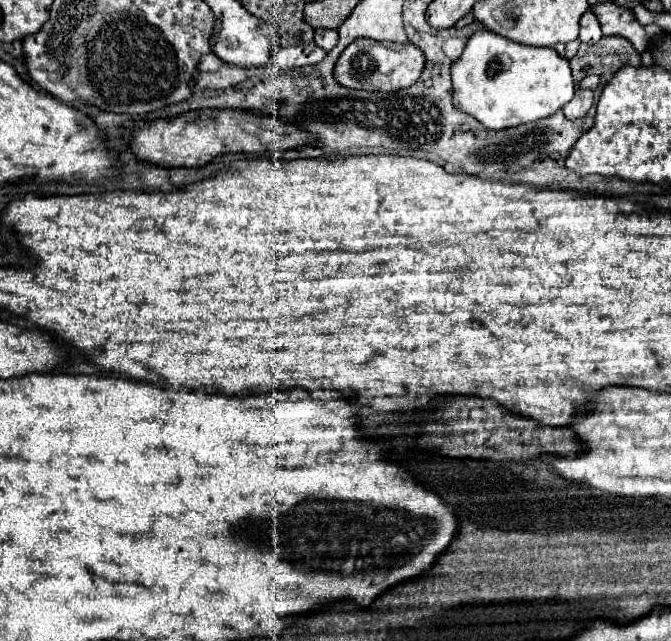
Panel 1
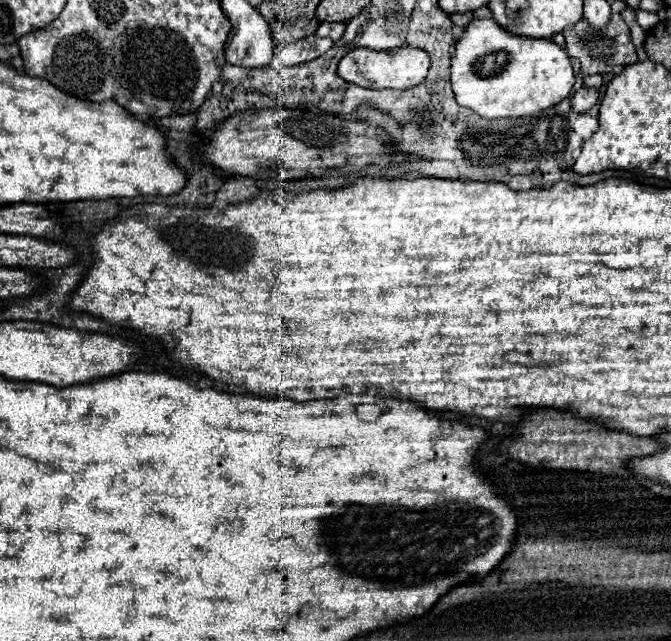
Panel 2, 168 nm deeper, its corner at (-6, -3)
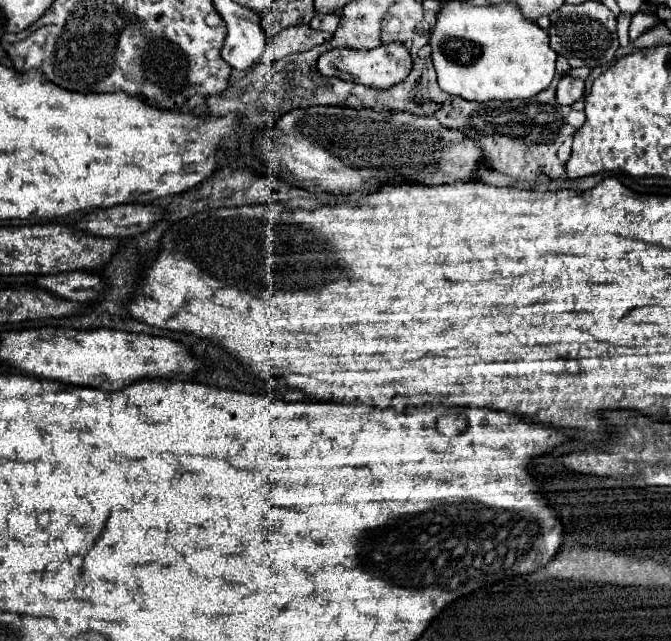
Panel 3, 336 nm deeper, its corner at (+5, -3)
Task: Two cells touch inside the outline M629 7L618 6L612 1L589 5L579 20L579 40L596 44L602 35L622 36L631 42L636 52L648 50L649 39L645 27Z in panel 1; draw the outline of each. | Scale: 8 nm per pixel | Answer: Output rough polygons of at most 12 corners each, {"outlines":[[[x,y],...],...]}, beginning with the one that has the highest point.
{"outlines":[[[603,1],[593,9],[604,36],[648,50],[645,27],[631,8]],[[589,5],[579,20],[579,40],[596,44],[600,22]]]}

